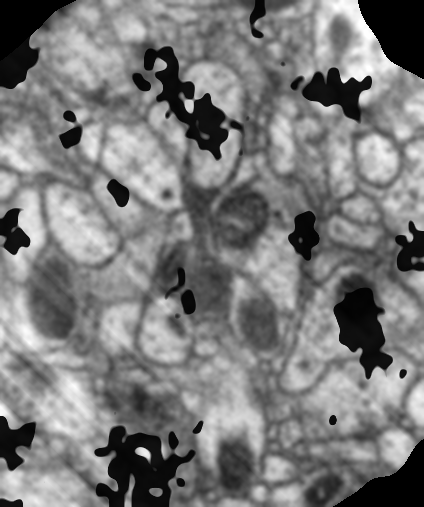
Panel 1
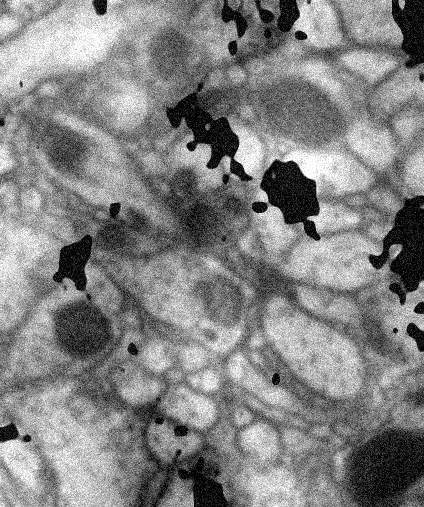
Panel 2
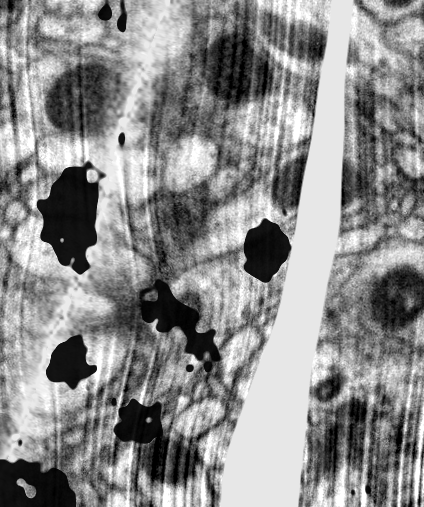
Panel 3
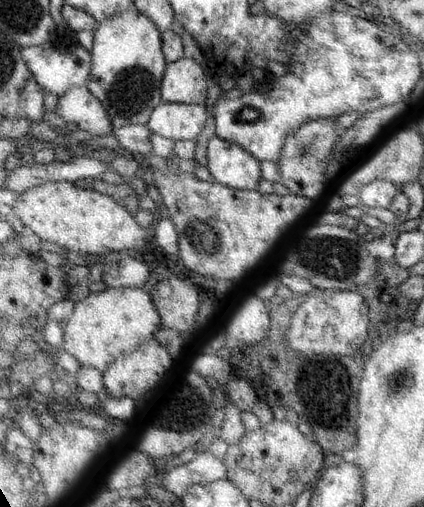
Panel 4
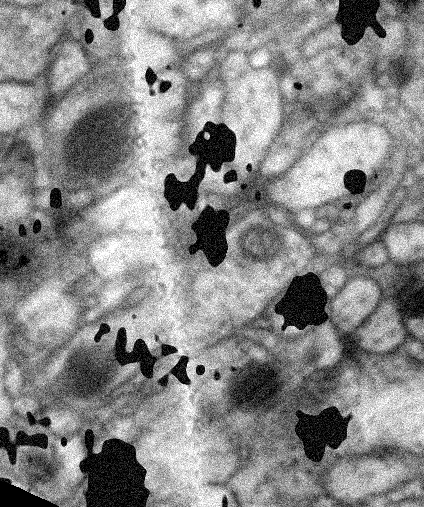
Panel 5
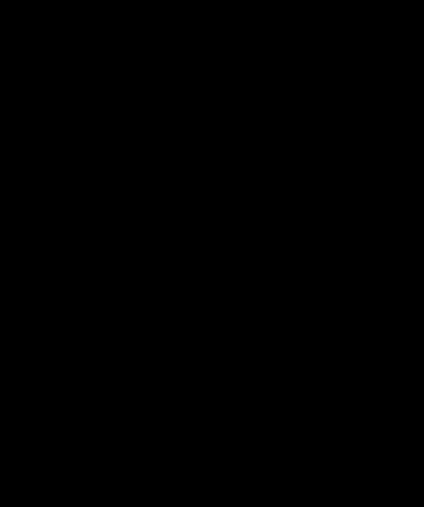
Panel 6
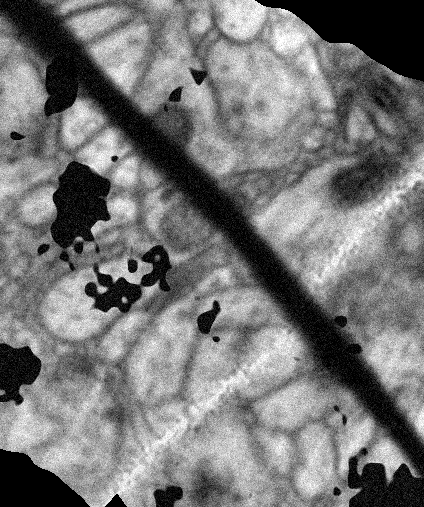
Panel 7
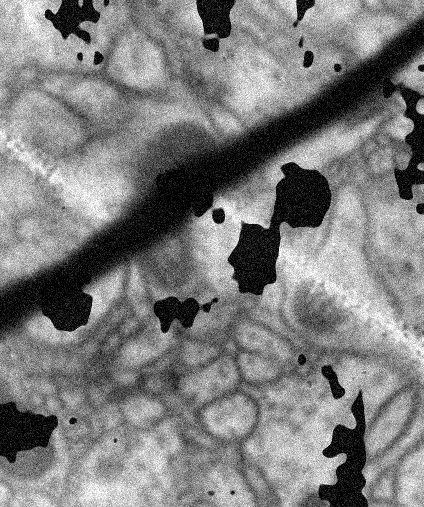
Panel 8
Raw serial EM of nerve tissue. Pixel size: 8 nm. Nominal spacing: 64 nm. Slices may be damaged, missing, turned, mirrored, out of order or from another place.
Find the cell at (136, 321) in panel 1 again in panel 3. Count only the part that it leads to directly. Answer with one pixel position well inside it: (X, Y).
(132, 175)

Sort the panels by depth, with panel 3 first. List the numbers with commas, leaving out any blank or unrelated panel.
3, 4, 5, 2, 7, 8, 1

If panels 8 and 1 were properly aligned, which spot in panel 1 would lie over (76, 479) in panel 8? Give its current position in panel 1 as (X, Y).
(325, 2)

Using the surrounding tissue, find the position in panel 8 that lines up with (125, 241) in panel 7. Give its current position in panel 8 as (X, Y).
(132, 307)

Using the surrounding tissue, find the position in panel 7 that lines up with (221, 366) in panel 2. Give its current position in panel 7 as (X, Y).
(132, 193)

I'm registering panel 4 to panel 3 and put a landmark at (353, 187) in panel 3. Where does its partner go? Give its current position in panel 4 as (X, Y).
(342, 249)

